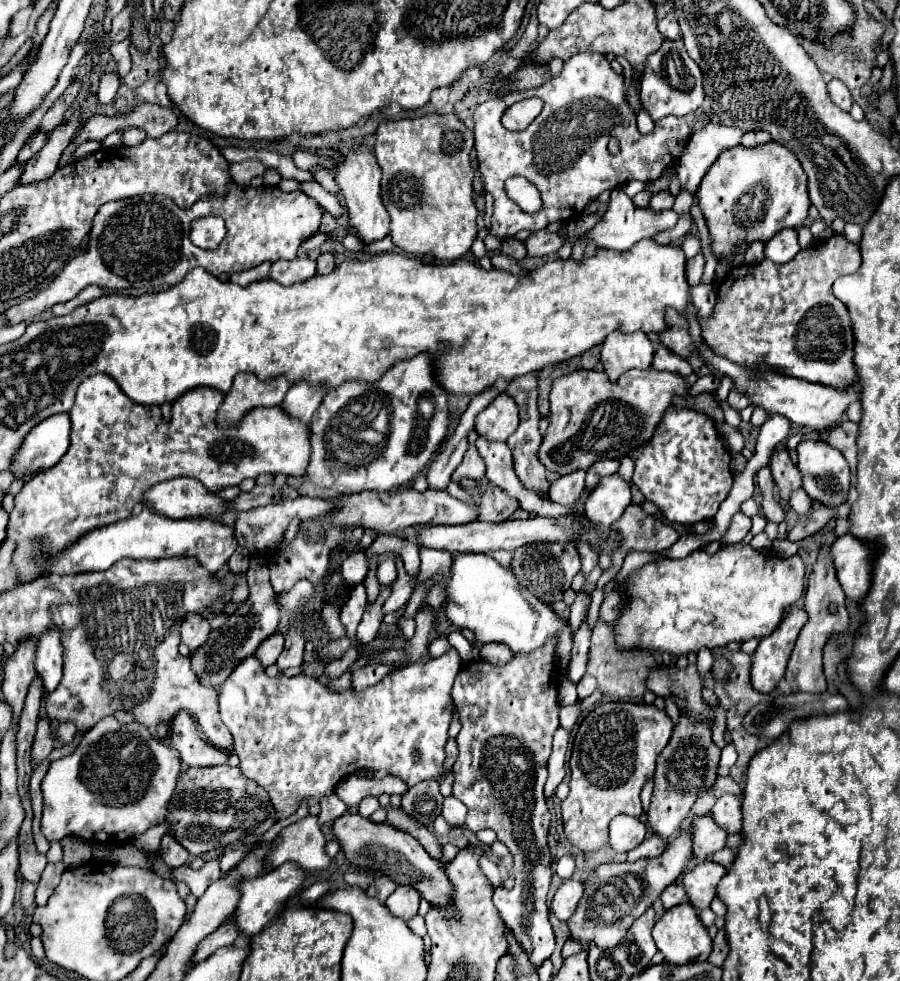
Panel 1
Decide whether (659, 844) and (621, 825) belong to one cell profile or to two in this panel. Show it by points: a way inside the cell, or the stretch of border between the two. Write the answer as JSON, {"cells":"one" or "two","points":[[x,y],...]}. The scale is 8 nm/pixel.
{"cells":"two","points":[[625,855],[632,848],[636,848],[638,844],[641,844],[647,838],[647,835],[651,833]]}

